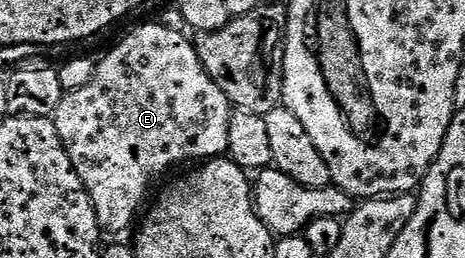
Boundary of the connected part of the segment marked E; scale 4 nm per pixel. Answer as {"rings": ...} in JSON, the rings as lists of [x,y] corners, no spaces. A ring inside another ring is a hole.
{"rings":[[[159,22],[141,25],[96,63],[89,86],[66,93],[61,106],[57,106],[53,117],[57,134],[93,202],[104,233],[123,232],[131,223],[134,225],[152,195],[151,184],[157,183],[170,168],[190,160],[206,162],[228,151],[233,105],[217,82],[209,78],[194,43],[186,38],[184,33],[166,29]]]}

